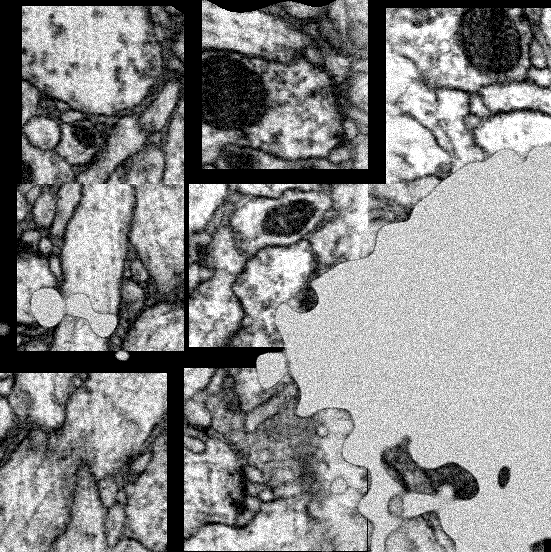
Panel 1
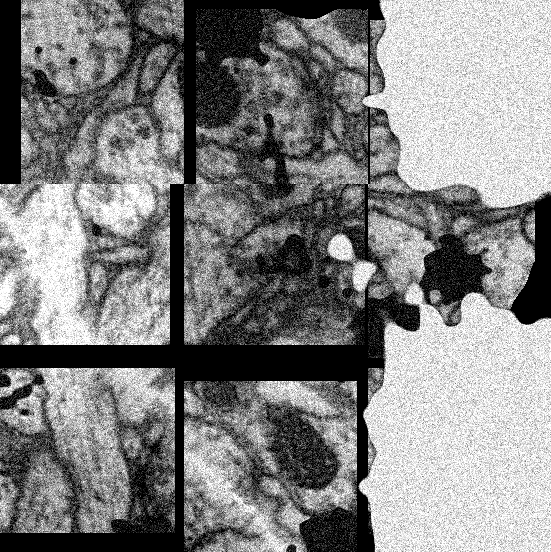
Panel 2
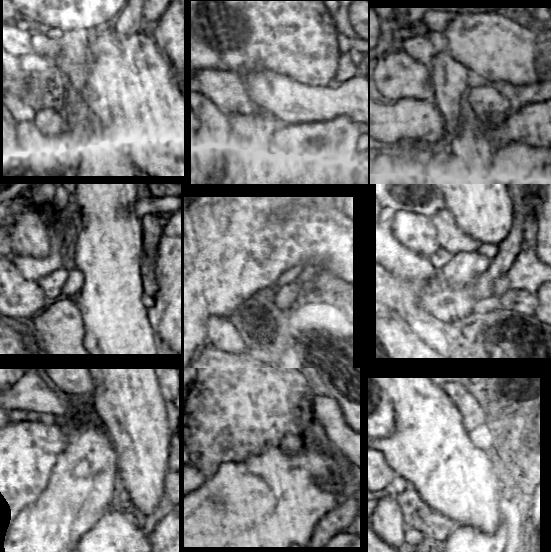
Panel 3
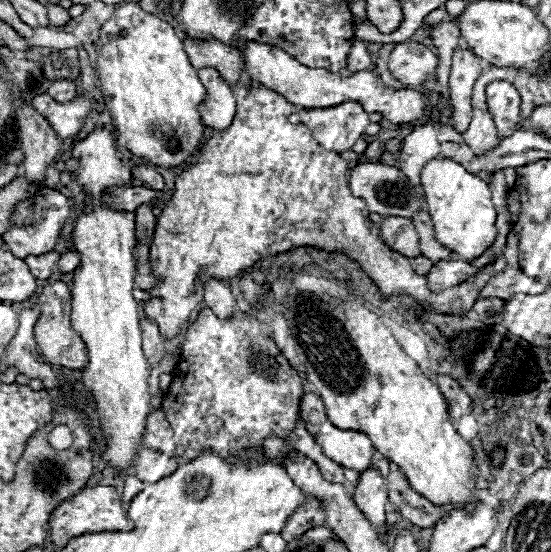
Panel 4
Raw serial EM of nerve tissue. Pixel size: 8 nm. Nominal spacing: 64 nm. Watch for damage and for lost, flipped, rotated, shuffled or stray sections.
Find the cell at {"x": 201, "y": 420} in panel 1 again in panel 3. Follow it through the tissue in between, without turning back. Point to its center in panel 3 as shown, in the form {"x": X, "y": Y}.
{"x": 222, "y": 333}

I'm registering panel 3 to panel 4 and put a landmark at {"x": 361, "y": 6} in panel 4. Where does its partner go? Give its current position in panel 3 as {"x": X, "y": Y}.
{"x": 346, "y": 17}

